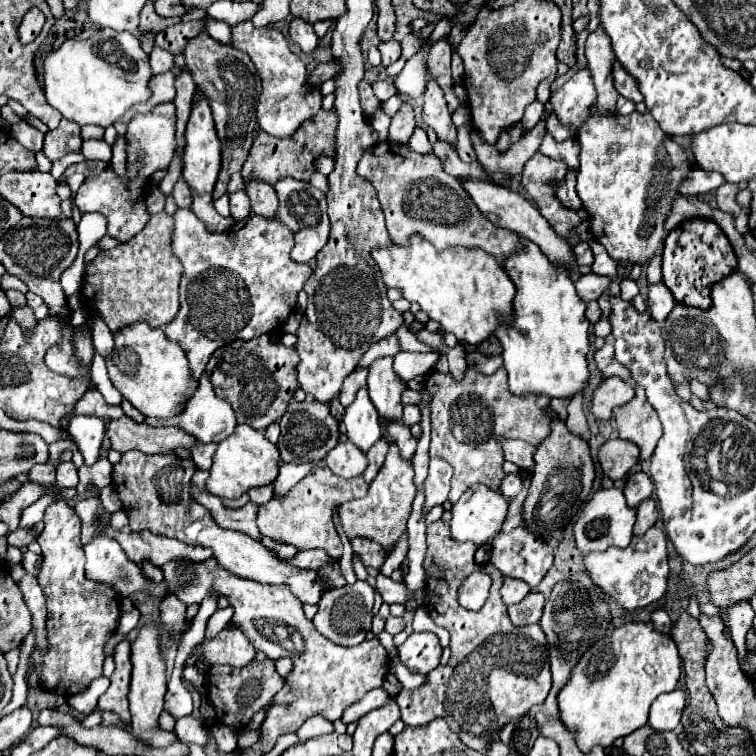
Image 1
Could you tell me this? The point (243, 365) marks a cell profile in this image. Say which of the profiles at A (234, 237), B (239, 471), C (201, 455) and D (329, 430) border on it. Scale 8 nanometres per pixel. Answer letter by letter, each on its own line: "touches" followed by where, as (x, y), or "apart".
A: touches (231, 341)
B: touches (250, 426)
C: apart
D: touches (285, 409)

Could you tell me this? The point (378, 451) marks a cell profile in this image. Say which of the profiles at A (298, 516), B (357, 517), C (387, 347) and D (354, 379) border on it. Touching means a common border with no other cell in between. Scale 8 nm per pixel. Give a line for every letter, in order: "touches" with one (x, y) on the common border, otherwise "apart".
A: touches (364, 480)
B: touches (384, 458)
C: apart
D: apart

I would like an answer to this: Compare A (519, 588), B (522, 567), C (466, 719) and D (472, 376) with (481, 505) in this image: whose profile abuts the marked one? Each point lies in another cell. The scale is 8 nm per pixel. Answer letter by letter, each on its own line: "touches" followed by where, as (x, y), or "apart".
A: apart
B: touches (490, 544)
C: touches (464, 542)
D: touches (473, 485)

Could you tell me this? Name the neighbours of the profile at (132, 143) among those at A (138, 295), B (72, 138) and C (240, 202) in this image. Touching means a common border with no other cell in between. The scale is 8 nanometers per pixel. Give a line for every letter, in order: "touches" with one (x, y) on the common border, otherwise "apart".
A: touches (138, 232)
B: apart
C: apart

